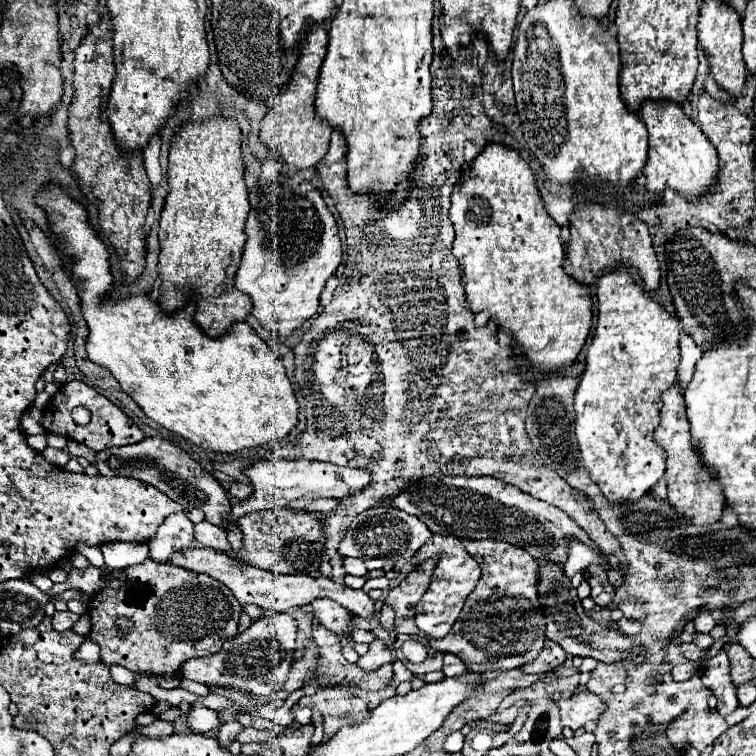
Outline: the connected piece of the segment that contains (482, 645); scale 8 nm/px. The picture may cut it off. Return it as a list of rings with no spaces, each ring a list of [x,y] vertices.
[[[470,540],[466,550],[470,552],[470,556],[476,558],[476,562],[482,568],[478,588],[468,596],[460,612],[460,618],[454,624],[454,630],[450,630],[450,634],[442,640],[430,638],[430,646],[436,650],[446,650],[450,654],[456,654],[458,658],[462,658],[468,670],[486,672],[486,676],[494,672],[520,668],[526,662],[532,662],[542,650],[544,640],[546,640],[544,636],[546,622],[544,622],[544,614],[538,602],[538,578],[540,578],[538,562],[524,548],[514,546],[510,542],[500,542],[500,540]]]

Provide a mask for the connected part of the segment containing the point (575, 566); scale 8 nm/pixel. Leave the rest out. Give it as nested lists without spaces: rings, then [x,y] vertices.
[[[570,540],[570,550],[568,550],[568,560],[562,564],[562,572],[572,578],[576,572],[582,572],[584,568],[588,568],[594,558],[598,558],[598,552],[588,548],[586,544],[578,542],[578,540]]]

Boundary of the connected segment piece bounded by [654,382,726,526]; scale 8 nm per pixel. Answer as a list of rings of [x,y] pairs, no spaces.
[[[674,382],[664,394],[662,394],[662,414],[660,414],[660,426],[654,432],[654,440],[666,450],[668,462],[666,462],[666,480],[668,480],[668,502],[676,508],[678,514],[688,518],[692,524],[698,526],[710,526],[718,522],[726,498],[722,496],[722,486],[714,482],[714,476],[706,472],[706,466],[702,460],[698,460],[698,454],[694,452],[692,440],[690,440],[690,422],[686,416],[684,396],[678,388],[678,382]]]

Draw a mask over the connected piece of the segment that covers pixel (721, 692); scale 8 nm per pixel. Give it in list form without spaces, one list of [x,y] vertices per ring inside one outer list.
[[[722,648],[714,658],[706,660],[704,670],[700,670],[700,678],[704,686],[710,688],[718,698],[720,714],[730,714],[732,710],[738,708],[736,686],[732,684],[732,678],[730,678],[730,662],[726,656],[726,648]]]

